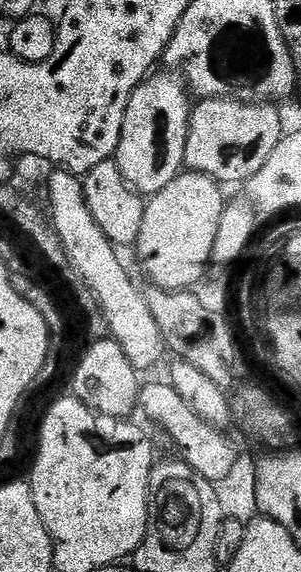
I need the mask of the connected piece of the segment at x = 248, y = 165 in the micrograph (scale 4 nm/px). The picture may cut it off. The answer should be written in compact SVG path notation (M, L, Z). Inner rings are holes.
M231 96L205 98L194 103L183 161L188 171L214 178L220 184L245 184L250 178L257 176L257 172L261 172L265 160L273 156L273 148L277 148L277 144L284 138L283 118L275 107L278 105L271 102L244 102L227 97Z

